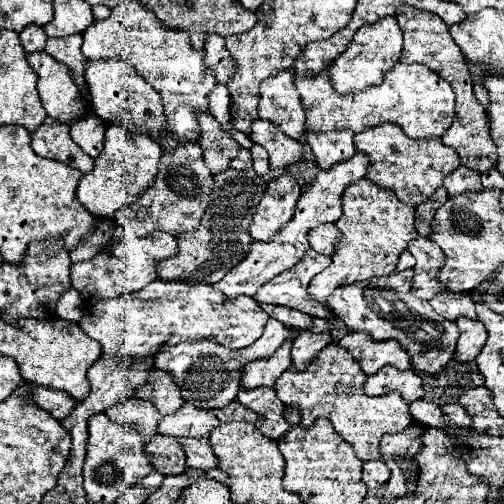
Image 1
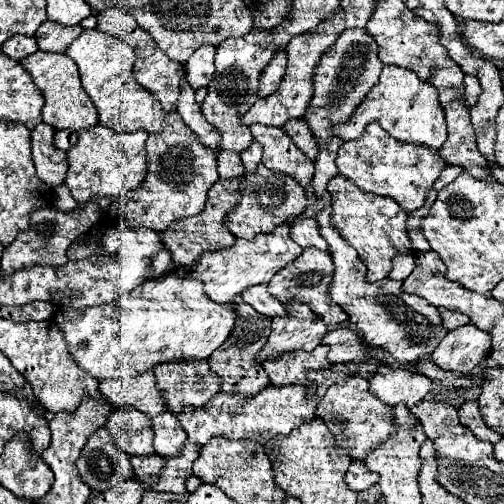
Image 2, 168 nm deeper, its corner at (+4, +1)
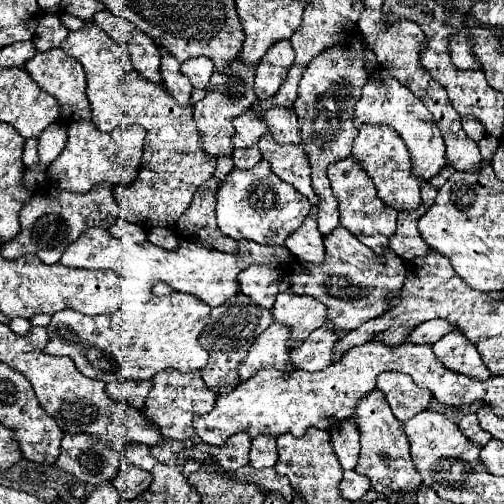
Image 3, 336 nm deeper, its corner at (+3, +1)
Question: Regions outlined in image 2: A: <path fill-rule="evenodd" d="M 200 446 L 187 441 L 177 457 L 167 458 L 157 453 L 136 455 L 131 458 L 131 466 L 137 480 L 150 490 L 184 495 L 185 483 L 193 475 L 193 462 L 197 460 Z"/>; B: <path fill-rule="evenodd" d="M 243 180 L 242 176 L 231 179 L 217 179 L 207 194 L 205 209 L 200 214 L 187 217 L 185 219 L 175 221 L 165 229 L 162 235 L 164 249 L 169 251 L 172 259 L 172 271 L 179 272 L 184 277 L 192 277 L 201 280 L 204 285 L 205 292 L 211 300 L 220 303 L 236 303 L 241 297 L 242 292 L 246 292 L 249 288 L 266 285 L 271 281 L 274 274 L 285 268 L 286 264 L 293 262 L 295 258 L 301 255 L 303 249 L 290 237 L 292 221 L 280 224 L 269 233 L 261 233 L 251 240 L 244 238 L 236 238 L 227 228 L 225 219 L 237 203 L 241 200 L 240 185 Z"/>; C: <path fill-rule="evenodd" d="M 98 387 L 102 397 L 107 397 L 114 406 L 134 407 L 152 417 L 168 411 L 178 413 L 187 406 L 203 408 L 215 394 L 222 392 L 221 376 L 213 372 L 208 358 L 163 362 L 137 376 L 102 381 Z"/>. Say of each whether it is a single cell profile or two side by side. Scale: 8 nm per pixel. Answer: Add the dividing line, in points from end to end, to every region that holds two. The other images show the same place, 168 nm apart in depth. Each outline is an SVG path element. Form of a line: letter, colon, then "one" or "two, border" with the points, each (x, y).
A: two, border (168, 458), (166, 466), (159, 473), (159, 478), (149, 488)
B: two, border (236, 238), (227, 247), (214, 251), (205, 251), (191, 265), (179, 272)
C: two, border (152, 370), (156, 385), (163, 393), (168, 410)

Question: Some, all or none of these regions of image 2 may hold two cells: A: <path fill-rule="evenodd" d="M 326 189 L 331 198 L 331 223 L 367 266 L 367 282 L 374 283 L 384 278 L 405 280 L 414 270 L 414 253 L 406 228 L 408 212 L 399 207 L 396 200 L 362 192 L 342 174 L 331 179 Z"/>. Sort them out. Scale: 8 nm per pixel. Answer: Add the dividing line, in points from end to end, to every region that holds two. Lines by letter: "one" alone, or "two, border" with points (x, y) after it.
A: two, border (412, 252), (400, 253), (392, 260), (388, 277)

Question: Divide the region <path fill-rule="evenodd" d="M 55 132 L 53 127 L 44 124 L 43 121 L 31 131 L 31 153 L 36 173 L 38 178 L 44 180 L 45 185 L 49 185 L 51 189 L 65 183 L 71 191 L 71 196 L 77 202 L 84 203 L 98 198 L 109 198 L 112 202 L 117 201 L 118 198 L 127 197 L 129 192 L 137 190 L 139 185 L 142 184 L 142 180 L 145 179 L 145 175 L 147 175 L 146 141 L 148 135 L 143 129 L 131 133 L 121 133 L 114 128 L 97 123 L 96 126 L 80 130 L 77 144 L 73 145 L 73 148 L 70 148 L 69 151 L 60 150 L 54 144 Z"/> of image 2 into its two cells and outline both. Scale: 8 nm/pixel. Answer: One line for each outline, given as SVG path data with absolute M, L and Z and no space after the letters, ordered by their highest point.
M43 121L31 131L31 153L36 173L51 189L64 183L69 170L67 151L54 144L55 130Z
M97 123L96 126L80 130L77 144L67 151L69 170L64 183L71 191L71 196L77 202L84 203L98 198L109 198L112 202L120 197L127 197L129 192L137 190L147 175L147 132L143 129L131 133L121 133L109 126Z

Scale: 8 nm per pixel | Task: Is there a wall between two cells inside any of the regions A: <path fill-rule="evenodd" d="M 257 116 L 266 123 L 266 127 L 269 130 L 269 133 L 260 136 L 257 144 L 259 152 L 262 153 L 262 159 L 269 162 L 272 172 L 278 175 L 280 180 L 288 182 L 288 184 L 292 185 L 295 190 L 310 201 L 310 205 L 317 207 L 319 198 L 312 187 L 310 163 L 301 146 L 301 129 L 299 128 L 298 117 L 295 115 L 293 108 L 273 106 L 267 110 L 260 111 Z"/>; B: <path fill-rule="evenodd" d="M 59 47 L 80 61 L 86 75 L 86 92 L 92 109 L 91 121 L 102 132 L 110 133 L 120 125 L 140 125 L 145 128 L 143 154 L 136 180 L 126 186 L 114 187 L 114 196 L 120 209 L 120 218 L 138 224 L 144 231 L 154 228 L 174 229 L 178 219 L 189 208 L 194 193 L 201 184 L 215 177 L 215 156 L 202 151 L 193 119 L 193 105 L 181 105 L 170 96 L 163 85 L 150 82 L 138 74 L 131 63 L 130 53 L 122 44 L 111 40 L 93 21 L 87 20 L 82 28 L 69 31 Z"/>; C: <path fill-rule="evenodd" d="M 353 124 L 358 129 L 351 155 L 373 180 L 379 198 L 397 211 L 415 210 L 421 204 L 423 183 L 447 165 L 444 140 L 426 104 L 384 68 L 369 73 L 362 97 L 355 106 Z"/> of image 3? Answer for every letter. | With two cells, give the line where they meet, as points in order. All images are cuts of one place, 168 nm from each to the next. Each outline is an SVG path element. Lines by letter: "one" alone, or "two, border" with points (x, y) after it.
A: two, border (268, 133), (277, 143), (300, 144)
B: one
C: two, border (358, 129), (364, 123), (389, 125), (405, 144), (410, 157), (410, 171), (422, 183)

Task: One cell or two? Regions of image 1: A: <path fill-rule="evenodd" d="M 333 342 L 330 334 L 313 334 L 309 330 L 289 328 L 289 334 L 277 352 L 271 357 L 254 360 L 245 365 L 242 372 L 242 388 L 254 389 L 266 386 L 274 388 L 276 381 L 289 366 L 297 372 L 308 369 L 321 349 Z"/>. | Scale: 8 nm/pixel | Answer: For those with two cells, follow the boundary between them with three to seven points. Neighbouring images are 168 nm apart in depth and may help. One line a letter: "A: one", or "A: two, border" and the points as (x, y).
A: two, border (301, 330), (289, 346), (291, 365)

